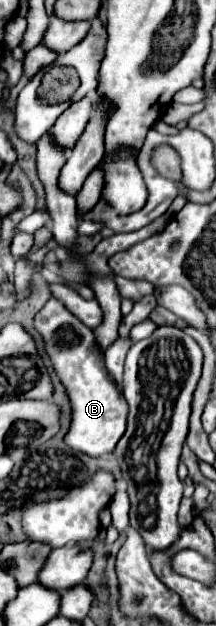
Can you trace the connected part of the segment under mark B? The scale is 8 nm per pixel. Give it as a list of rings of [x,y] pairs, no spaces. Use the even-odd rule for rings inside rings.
[[[54,297],[48,299],[48,303],[36,315],[34,323],[36,329],[42,333],[52,365],[70,395],[72,425],[66,435],[66,445],[90,457],[102,457],[112,453],[116,443],[126,431],[128,407],[122,389],[118,387],[118,383],[114,383],[114,377],[110,377],[106,371],[104,353],[98,347],[92,329],[86,327]]]

